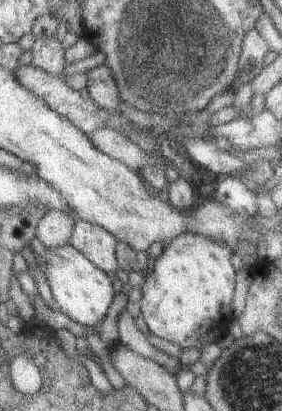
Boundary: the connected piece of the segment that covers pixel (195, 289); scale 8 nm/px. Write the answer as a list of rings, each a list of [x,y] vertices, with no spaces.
[[[190,232],[181,233],[166,243],[161,253],[154,258],[151,272],[144,275],[140,286],[140,315],[149,333],[160,339],[175,343],[180,348],[201,349],[205,344],[216,342],[221,336],[227,316],[231,314],[230,304],[233,292],[235,270],[229,263],[232,250],[225,245]]]

